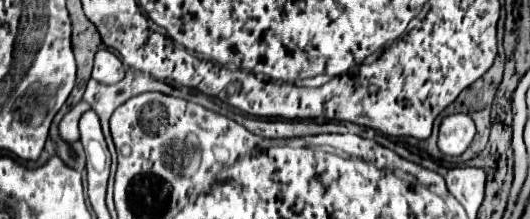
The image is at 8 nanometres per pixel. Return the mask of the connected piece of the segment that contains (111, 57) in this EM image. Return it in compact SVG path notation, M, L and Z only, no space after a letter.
M107 49L99 51L95 55L95 67L93 67L93 79L101 83L117 83L125 77L123 63L119 57Z

